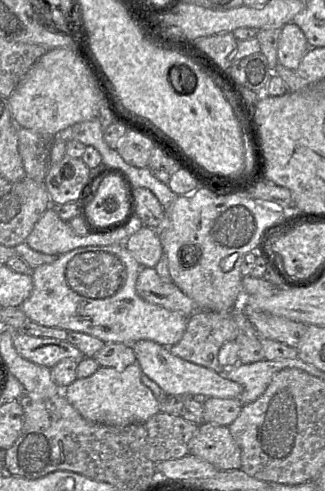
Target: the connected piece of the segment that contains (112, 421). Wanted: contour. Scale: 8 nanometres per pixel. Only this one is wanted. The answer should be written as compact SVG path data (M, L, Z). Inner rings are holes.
M138 363L125 369L99 367L89 377L76 379L63 390L67 401L87 421L108 426L144 424L159 411L159 402L152 391L141 381L142 371Z

